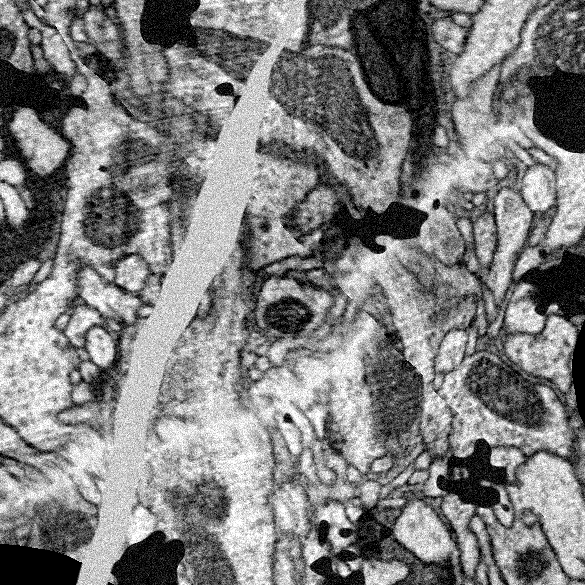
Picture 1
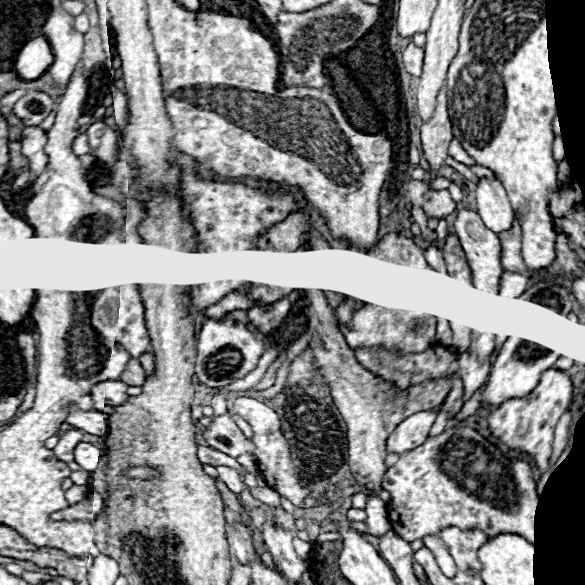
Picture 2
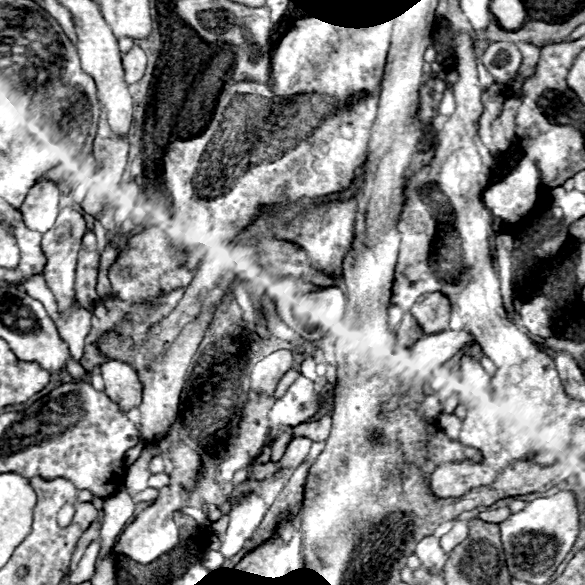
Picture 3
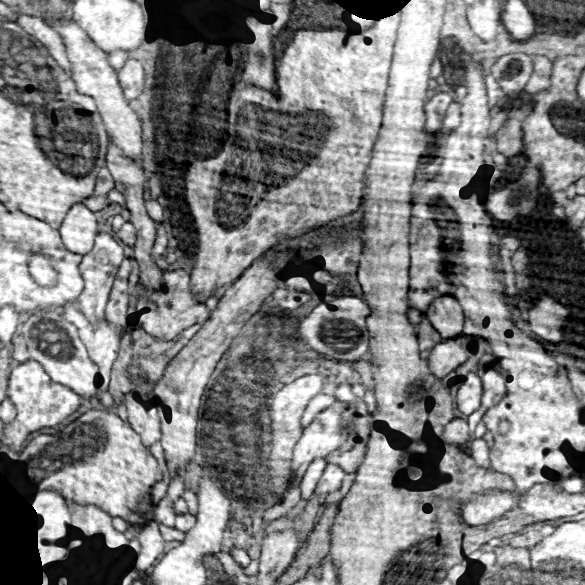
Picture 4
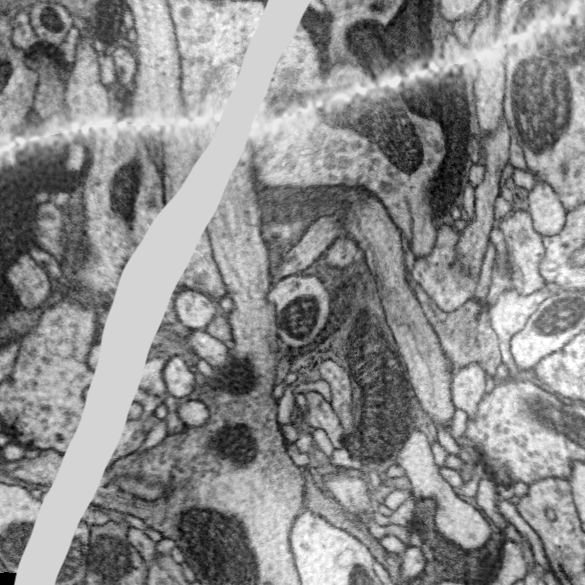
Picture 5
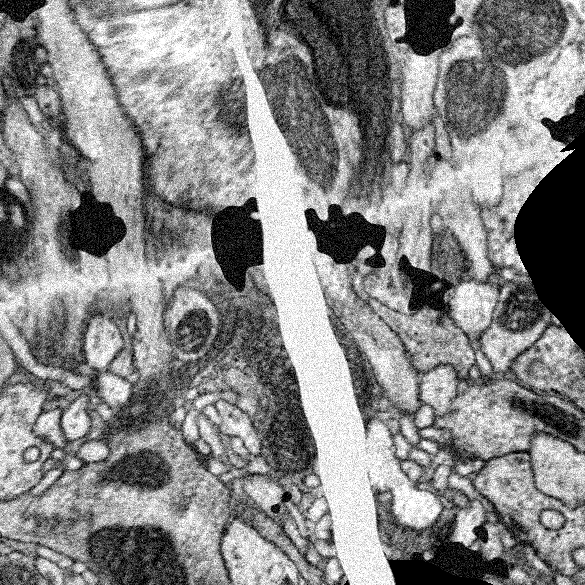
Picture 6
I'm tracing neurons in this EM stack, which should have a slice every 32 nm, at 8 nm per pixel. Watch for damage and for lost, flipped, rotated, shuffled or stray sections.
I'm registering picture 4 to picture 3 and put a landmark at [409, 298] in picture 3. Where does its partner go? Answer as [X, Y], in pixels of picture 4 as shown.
[423, 303]

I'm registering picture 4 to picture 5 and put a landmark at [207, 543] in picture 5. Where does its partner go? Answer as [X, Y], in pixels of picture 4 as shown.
[418, 572]

